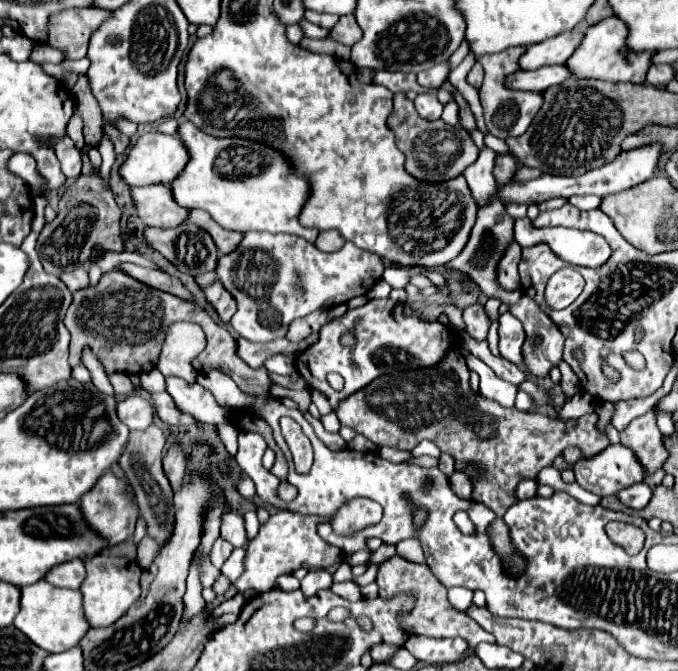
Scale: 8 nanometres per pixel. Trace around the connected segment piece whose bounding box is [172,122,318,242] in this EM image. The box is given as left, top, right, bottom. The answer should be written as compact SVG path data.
M182 122L178 128L178 136L190 152L190 162L186 164L184 172L172 182L174 200L180 206L190 208L190 210L192 208L206 210L226 230L238 230L238 232L256 230L256 232L272 232L272 234L284 232L284 234L300 236L308 242L316 240L318 230L306 228L298 220L300 210L304 208L304 202L312 194L312 188L310 188L312 182L308 178L304 180L300 174L294 174L294 168L284 154L280 154L272 146L264 146L262 142L252 142L252 140L238 138L238 136L234 138L208 136L202 130L198 130L192 122Z

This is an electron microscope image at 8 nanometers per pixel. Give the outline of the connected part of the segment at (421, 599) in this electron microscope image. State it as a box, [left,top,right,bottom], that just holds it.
[376,556,494,648]

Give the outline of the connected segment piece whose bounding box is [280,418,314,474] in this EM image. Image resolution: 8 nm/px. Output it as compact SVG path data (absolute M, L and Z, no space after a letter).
M280 419L281 432L292 450L296 472L306 474L314 461L313 447L310 440L303 434L301 427L294 425L295 423L291 419Z

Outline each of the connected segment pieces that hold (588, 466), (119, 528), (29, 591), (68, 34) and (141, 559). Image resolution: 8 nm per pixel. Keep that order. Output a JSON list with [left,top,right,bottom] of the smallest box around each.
[[572,444,646,498],[82,472,140,548],[14,580,90,652],[48,8,112,60],[138,536,160,568]]

